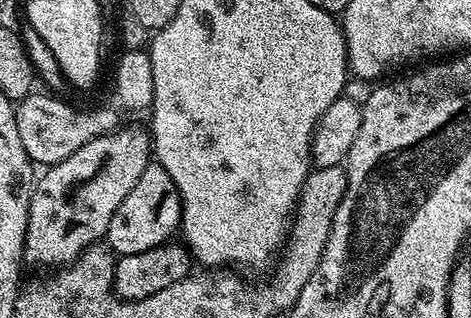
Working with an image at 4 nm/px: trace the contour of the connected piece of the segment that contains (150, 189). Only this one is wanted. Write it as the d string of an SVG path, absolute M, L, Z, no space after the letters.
M156 160L150 161L147 168L143 168L143 176L139 176L139 184L127 192L127 200L119 204L115 216L109 225L107 245L114 255L134 254L135 252L147 252L147 248L155 248L170 241L178 233L181 224L181 197L171 180L167 176L167 168L163 168Z

